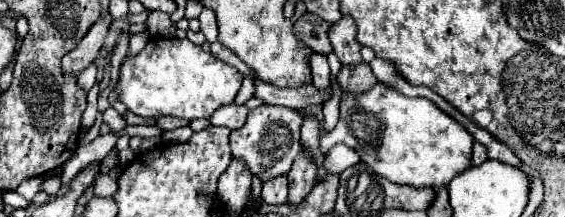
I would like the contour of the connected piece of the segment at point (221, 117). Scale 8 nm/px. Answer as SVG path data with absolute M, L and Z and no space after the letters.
M225 105L219 107L213 117L211 117L211 125L221 125L221 127L229 127L229 129L239 129L245 125L247 121L247 113L249 109L245 105Z

